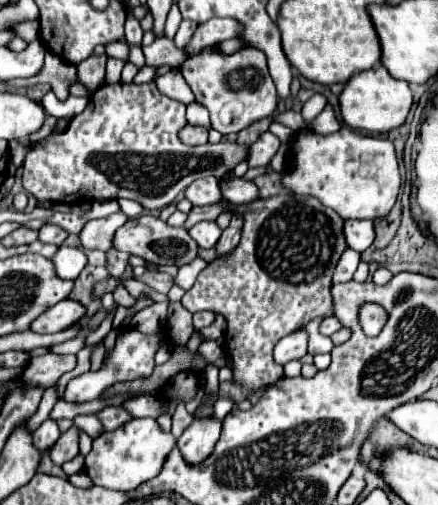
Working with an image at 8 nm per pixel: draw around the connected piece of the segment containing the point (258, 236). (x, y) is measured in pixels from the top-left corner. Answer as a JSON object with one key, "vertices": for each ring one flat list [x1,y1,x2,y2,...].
{"vertices":[[281,193,277,197,257,199,243,207,231,205,231,211,243,211,244,215,239,244,233,252,216,258,199,273,195,285,183,295,181,303,191,313,217,311,225,315,225,353,233,369,233,379,219,383,219,397,229,397,237,405,283,377,283,367,275,365,271,359,279,339,303,329,317,317,333,315,331,275,341,253,347,249,347,243,343,239,343,219,329,207,323,207,315,197]]}

